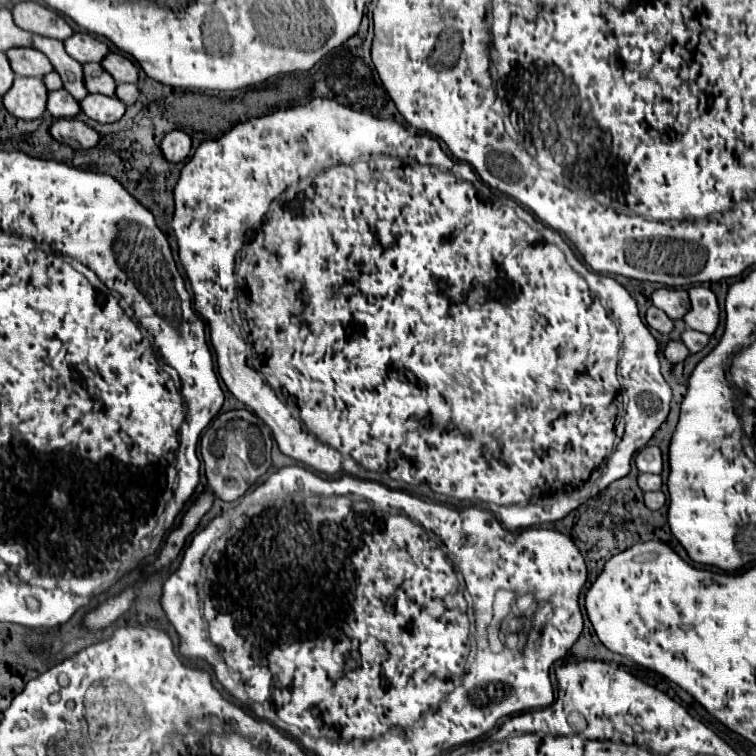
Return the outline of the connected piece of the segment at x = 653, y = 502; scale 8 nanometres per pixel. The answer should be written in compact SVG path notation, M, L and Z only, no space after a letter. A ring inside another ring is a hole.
M646 492L646 494L644 494L644 502L646 502L646 506L648 506L650 510L658 510L658 508L664 506L666 494L664 494L664 492Z

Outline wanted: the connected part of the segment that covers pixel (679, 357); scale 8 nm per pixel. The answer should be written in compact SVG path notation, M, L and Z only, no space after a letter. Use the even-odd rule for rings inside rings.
M670 340L668 346L666 346L666 350L664 350L664 356L666 356L672 364L684 362L684 360L688 358L688 354L690 354L690 350L686 350L680 340Z

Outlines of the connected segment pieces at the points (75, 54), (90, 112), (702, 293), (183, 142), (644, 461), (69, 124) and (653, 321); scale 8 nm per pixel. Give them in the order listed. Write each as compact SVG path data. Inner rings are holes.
M76 32L68 40L64 40L64 46L66 46L66 52L82 64L100 62L110 52L106 42L100 42L98 38L92 38L92 34L82 34L82 32Z
M88 94L80 102L80 108L86 116L90 116L96 122L118 122L126 112L126 106L122 106L122 100L108 98L102 94Z
M694 286L688 290L688 294L692 300L692 310L684 316L686 326L704 334L714 334L720 316L720 308L714 292L704 286Z
M172 130L164 136L160 148L162 148L162 154L166 160L182 162L190 154L192 138L184 130Z
M646 446L638 452L636 458L636 468L640 472L652 472L652 474L660 474L662 472L662 452L658 446Z
M76 118L56 120L50 126L50 134L54 140L58 140L62 144L70 144L72 148L92 148L102 138L94 128L90 128L88 124L84 124L82 120L76 120Z
M650 306L650 308L648 308L648 312L646 312L646 322L648 322L654 330L658 330L660 334L670 334L672 328L674 328L674 322L672 322L660 308L656 308L656 306Z

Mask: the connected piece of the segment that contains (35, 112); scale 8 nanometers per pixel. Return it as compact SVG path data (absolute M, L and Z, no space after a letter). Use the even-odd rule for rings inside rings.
M18 76L2 100L12 116L22 120L36 120L46 112L48 90L40 78Z

